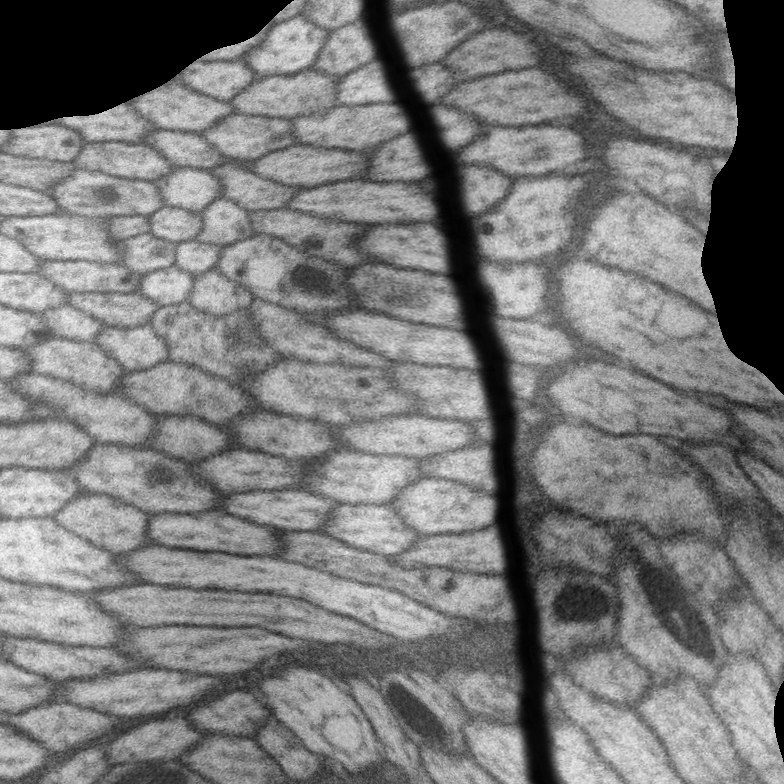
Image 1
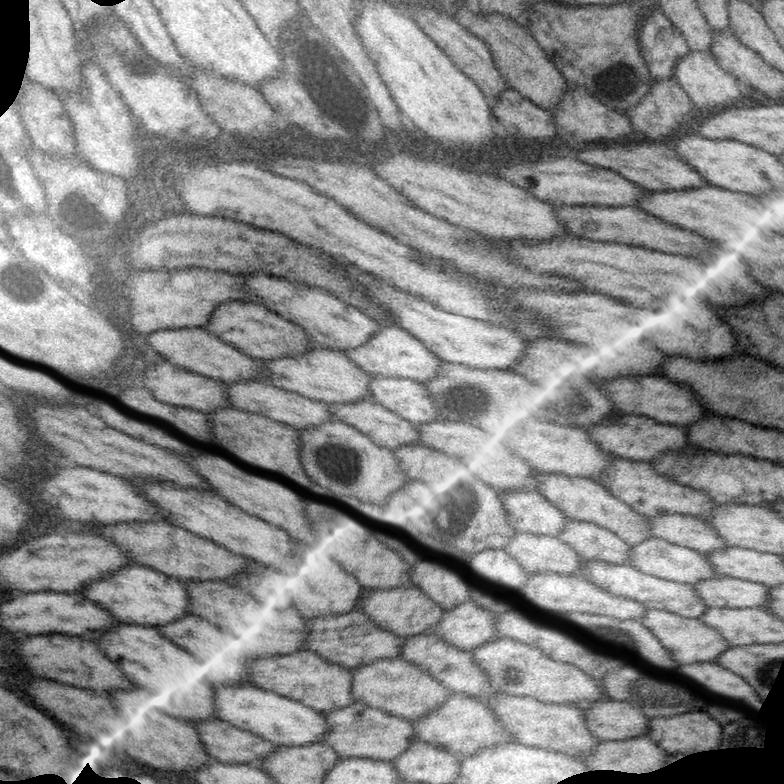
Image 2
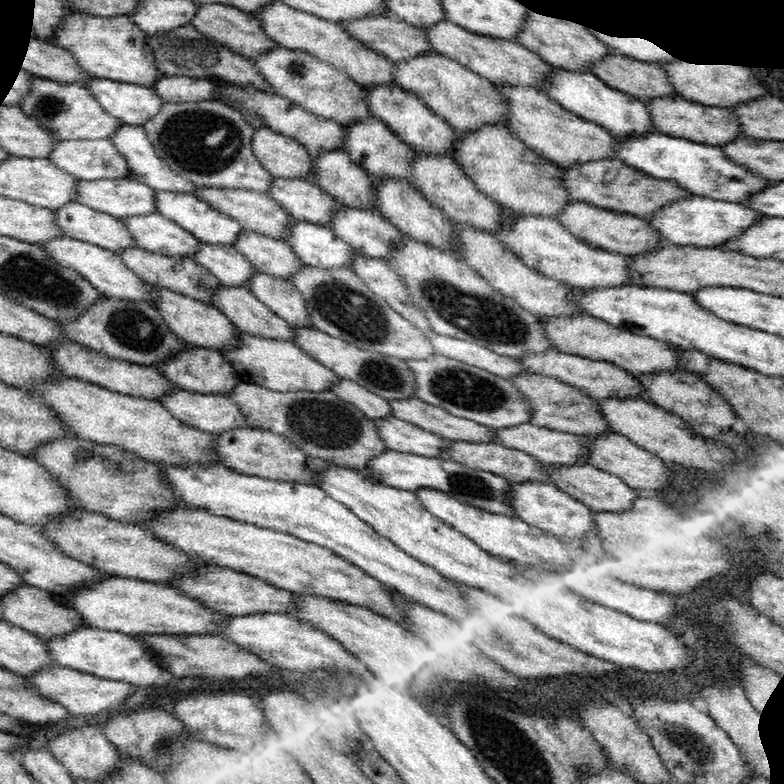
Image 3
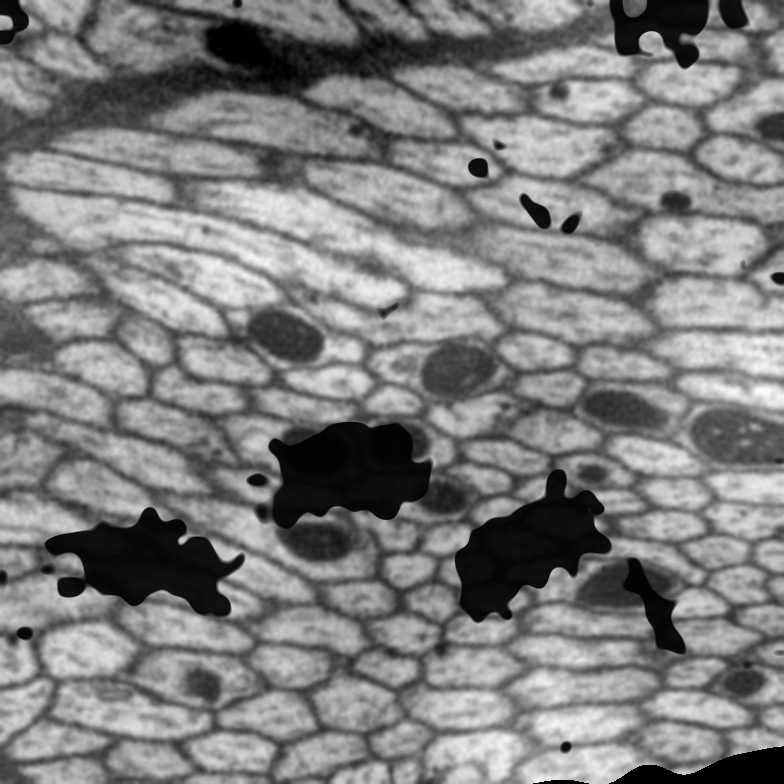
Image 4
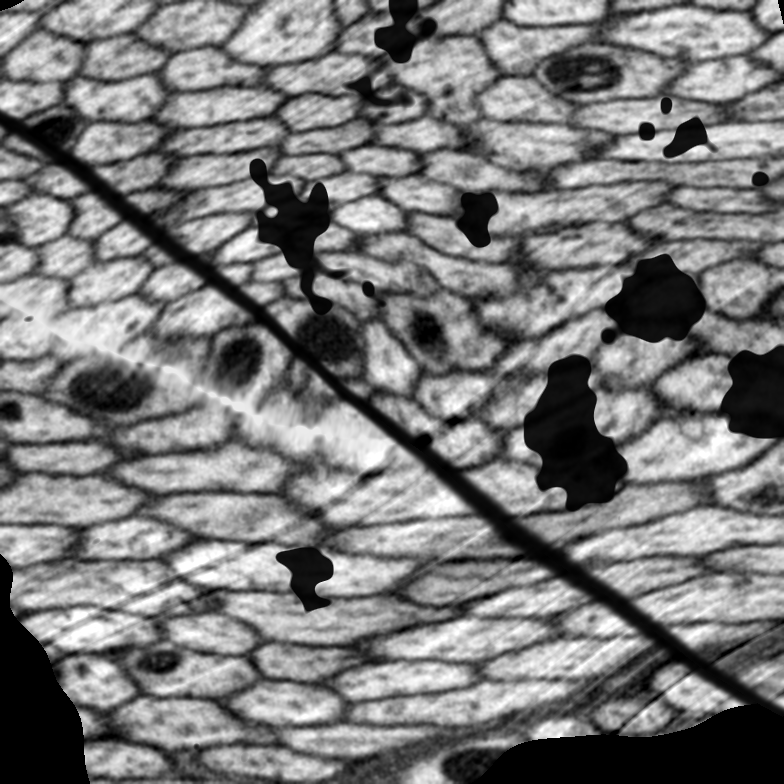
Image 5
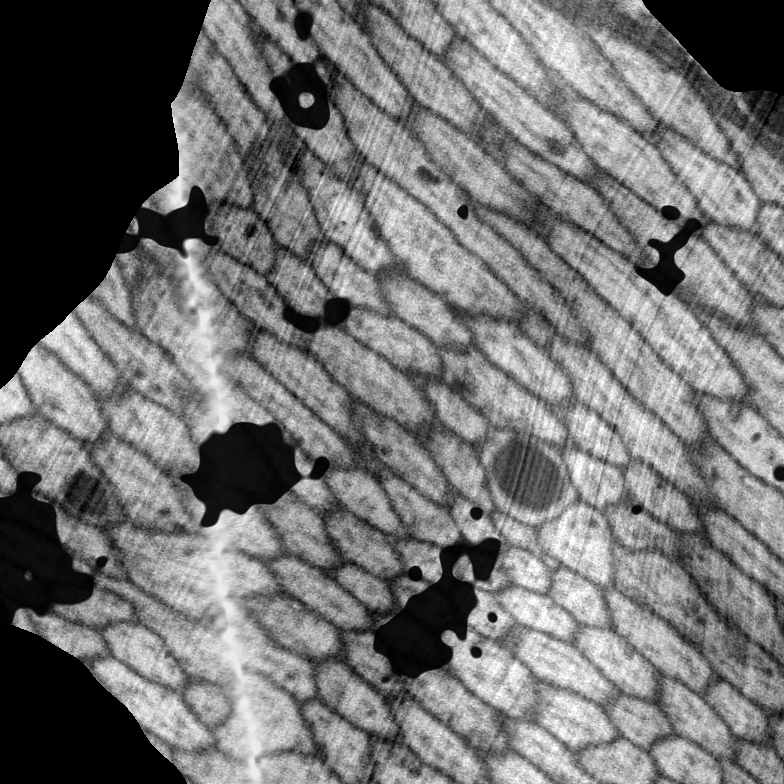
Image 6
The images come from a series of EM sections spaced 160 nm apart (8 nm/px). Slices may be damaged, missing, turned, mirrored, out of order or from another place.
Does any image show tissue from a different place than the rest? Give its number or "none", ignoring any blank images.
none

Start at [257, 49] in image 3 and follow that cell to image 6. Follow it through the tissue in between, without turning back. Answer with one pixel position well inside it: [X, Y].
[348, 695]

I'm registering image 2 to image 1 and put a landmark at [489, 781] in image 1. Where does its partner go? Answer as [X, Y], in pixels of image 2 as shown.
[298, 63]

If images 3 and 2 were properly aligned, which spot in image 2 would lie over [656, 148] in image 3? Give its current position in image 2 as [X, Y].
[150, 667]

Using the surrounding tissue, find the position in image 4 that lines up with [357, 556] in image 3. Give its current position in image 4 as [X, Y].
[411, 238]

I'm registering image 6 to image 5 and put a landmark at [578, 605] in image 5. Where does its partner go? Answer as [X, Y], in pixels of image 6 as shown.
[594, 159]

